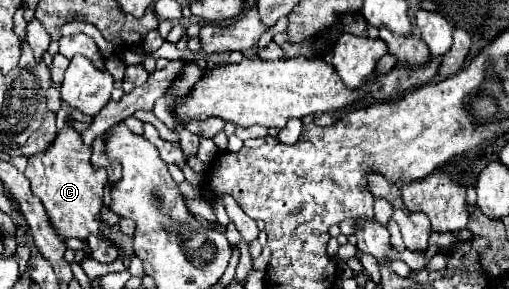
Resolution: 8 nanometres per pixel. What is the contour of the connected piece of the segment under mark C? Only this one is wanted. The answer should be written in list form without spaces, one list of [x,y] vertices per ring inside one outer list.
[[[69,126],[61,128],[55,142],[47,150],[29,156],[25,176],[31,182],[31,192],[45,206],[49,222],[61,240],[87,240],[89,234],[99,234],[99,212],[103,202],[103,188],[107,184],[107,172],[95,170],[89,160],[91,148],[85,146],[79,132]]]

